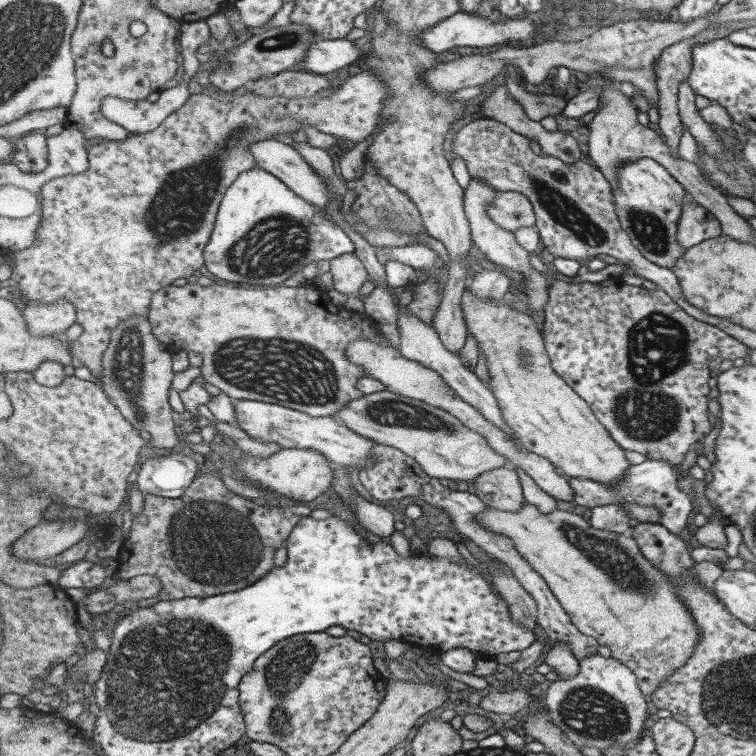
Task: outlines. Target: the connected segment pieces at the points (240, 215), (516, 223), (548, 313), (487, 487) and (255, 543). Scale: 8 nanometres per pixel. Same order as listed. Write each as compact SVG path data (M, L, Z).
M261 167L239 175L227 189L218 210L216 228L204 251L205 267L230 284L275 286L293 278L309 264L319 260L331 262L357 252L351 237L319 214L316 205Z
M503 191L503 200L494 200L487 214L499 228L513 233L523 228L536 227L538 222L531 199L515 191Z
M621 276L609 277L602 282L585 282L582 284L569 284L565 280L555 280L550 286L551 300L545 308L545 321L541 326L544 334L545 348L553 368L591 405L596 419L609 431L609 436L621 448L640 452L649 460L664 460L672 466L683 462L685 453L692 447L695 441L701 440L709 430L709 413L707 411L707 380L709 380L711 366L722 360L735 361L743 359L748 353L745 344L741 344L732 336L725 334L715 326L706 322L691 318L685 311L670 299L670 296L659 288L649 291L649 288L640 288L637 284L625 284Z
M503 467L484 472L473 485L476 495L489 507L517 512L527 503L521 477L515 468Z
M210 472L210 474L199 474L194 480L194 483L187 488L185 494L181 498L167 499L164 497L155 497L155 495L144 496L144 505L142 507L142 513L140 512L134 519L132 527L130 529L128 539L124 541L122 547L118 551L119 567L113 576L110 578L110 582L118 581L119 579L132 579L142 574L148 574L156 576L161 579L164 584L164 589L161 594L154 596L153 601L161 602L162 600L181 600L189 597L208 597L225 595L229 592L235 592L237 590L243 590L252 584L255 584L258 580L261 580L267 576L275 568L275 552L286 544L287 540L293 532L293 529L301 522L302 518L311 514L311 508L306 505L298 505L292 507L285 507L281 512L274 508L266 505L260 505L255 500L241 497L231 491L228 486L224 483L222 476L225 472Z

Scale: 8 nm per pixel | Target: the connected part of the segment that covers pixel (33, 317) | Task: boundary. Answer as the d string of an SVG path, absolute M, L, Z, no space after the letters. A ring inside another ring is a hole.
M66 299L51 303L23 303L23 313L33 336L64 336L65 332L77 322L77 309Z

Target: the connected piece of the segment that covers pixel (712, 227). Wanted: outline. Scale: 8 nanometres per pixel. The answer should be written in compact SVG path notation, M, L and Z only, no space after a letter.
M692 199L682 205L676 232L675 241L683 249L722 234L717 218Z

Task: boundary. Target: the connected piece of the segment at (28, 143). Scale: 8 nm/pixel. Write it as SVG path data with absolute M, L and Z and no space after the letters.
M32 133L22 136L15 143L13 162L27 174L35 176L43 172L50 163L48 138L45 135Z

